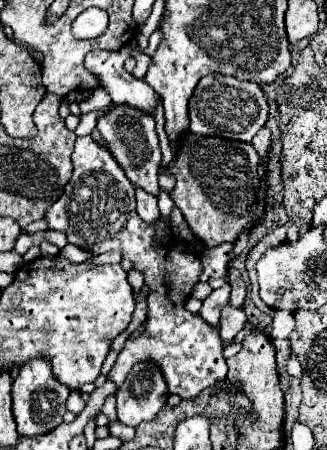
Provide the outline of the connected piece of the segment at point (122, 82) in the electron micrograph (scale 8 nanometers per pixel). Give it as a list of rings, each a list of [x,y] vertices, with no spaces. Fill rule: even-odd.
[[[124,44],[120,50],[94,50],[86,56],[86,70],[96,76],[98,86],[108,92],[114,104],[136,106],[148,114],[152,114],[158,94],[144,80],[134,78],[124,70],[126,58],[132,56],[132,44]]]

